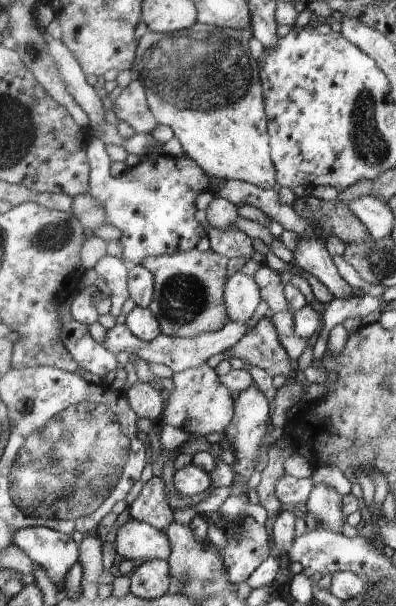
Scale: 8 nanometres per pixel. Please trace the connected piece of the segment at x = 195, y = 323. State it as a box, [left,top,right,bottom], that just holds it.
[141,247,230,338]

